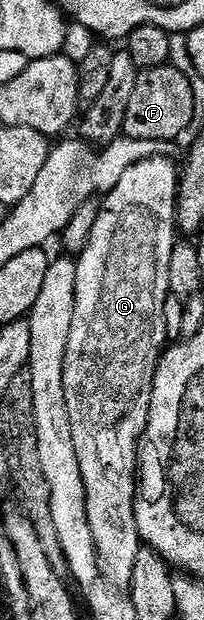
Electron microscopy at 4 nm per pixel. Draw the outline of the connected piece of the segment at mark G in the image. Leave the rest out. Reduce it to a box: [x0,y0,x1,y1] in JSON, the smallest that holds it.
[64,157,180,591]

